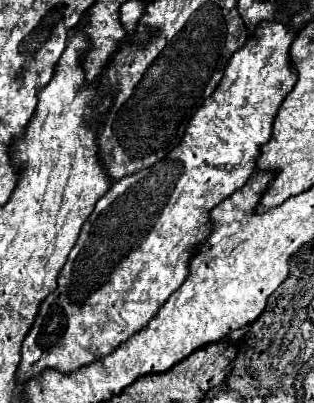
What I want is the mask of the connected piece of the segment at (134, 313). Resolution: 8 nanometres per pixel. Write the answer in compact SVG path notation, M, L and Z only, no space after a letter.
M261 23L257 33L233 55L233 59L229 59L221 83L191 117L181 143L159 163L115 181L95 203L93 213L83 223L79 239L59 273L59 287L41 303L37 319L23 341L19 383L39 375L43 369L69 373L107 355L145 327L165 299L181 287L195 245L209 235L209 211L243 187L253 175L259 147L269 141L273 117L283 97L295 85L295 75L289 67L289 47L293 39L295 33L283 23Z

